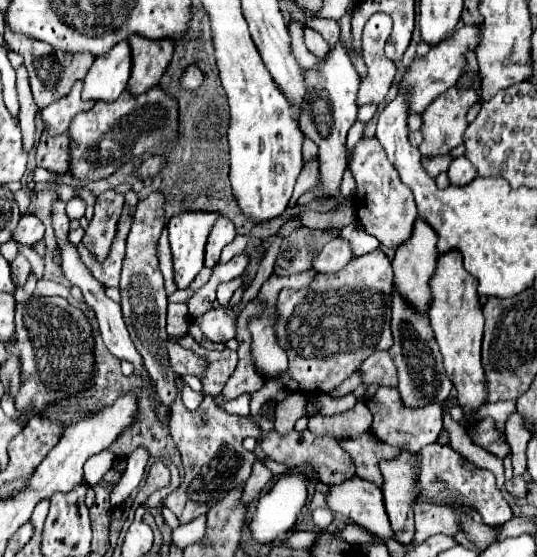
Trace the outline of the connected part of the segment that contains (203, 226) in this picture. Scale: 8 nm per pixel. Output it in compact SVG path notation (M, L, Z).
M175 215L169 225L169 245L173 253L173 277L177 289L187 289L197 273L203 269L205 237L217 215Z

